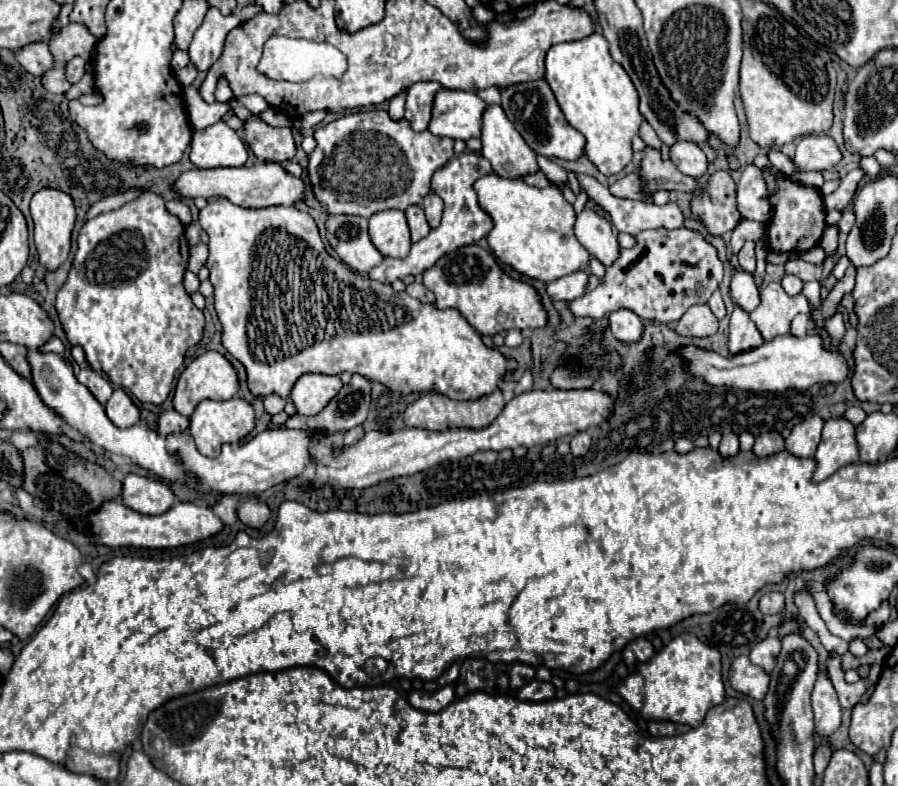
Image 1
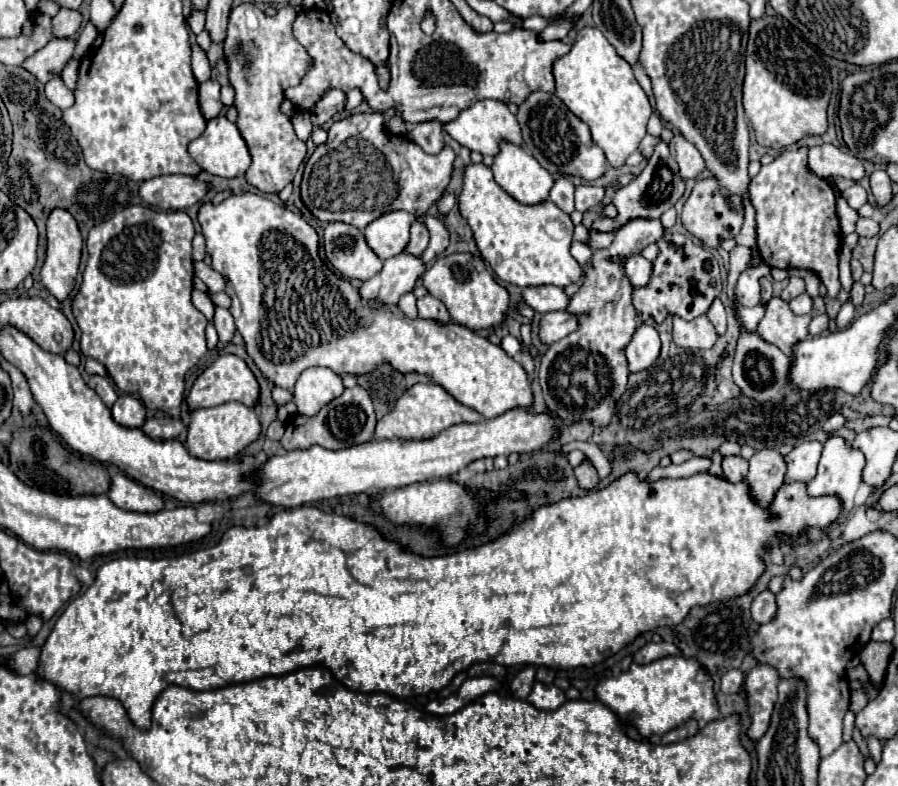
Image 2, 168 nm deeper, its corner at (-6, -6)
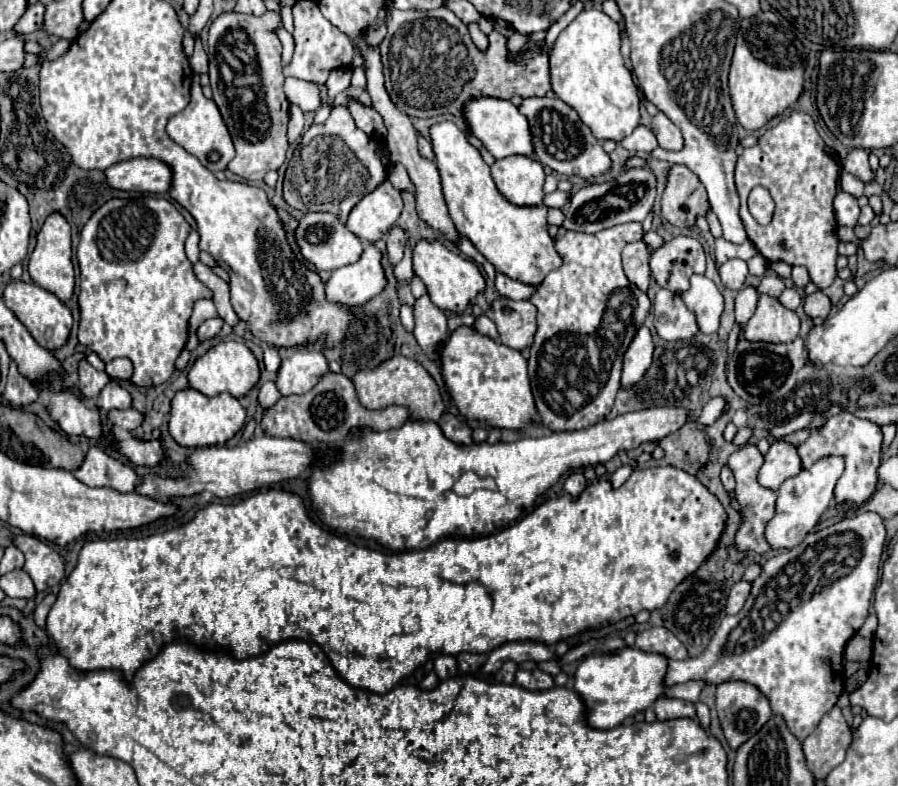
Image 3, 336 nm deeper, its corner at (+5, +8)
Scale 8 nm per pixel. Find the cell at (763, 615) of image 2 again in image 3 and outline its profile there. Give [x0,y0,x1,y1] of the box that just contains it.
[727,580,751,614]

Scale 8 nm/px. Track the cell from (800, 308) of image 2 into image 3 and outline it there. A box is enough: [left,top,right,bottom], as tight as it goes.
[779,288,801,310]

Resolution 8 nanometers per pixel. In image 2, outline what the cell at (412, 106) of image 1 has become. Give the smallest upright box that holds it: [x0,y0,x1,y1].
[410,122,444,154]

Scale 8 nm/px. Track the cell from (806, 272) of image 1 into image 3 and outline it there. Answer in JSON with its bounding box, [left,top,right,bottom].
[757,276,785,296]

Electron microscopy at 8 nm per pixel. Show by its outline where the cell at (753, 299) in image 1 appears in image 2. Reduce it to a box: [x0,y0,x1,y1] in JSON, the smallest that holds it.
[736,264,770,306]

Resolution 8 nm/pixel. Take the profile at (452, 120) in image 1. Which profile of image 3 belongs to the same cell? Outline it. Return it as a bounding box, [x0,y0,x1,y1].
[461,96,533,158]

